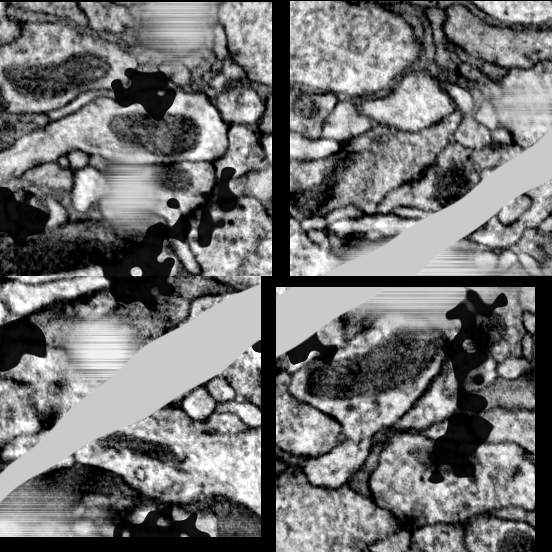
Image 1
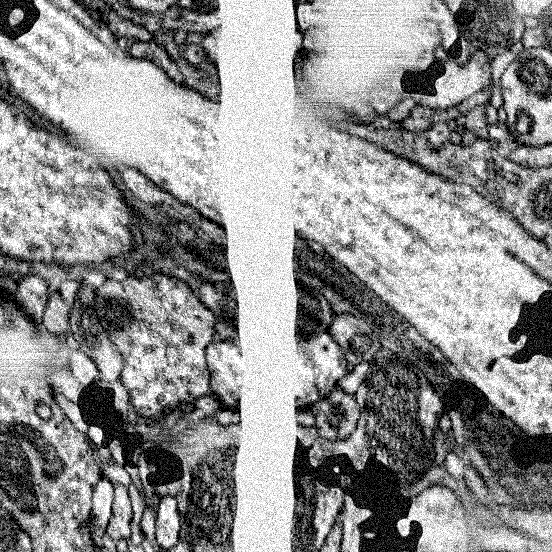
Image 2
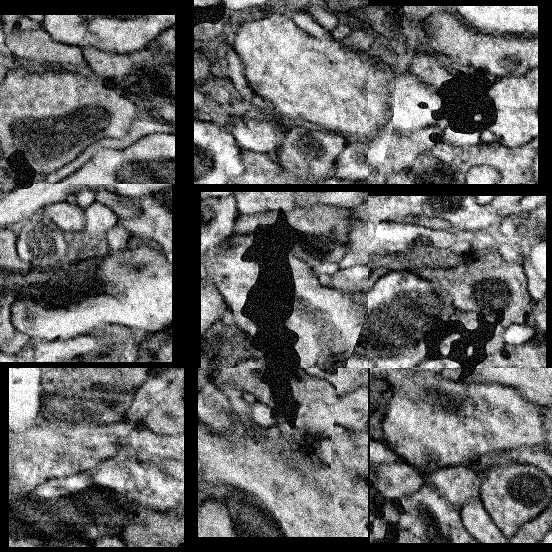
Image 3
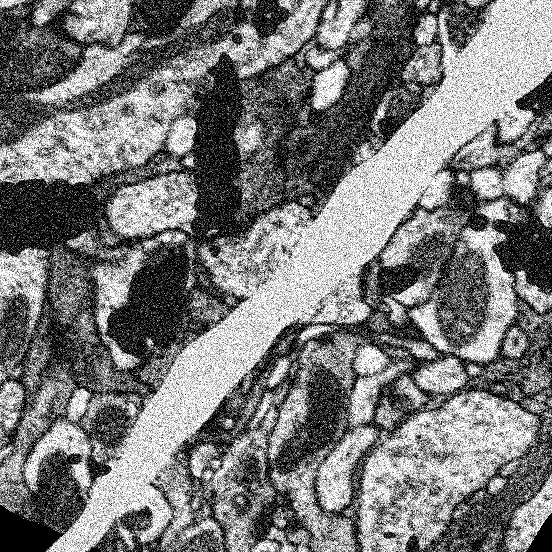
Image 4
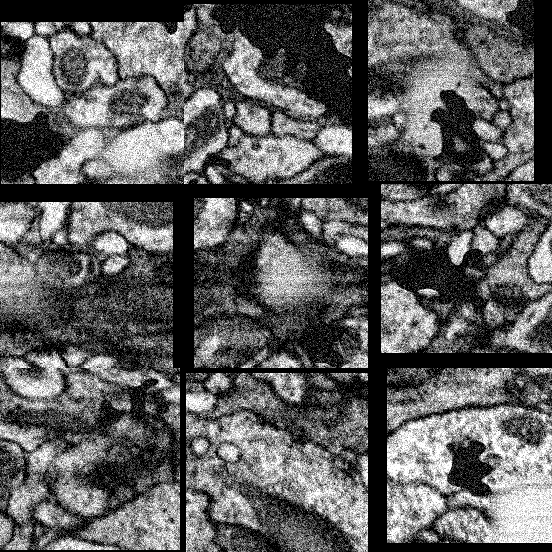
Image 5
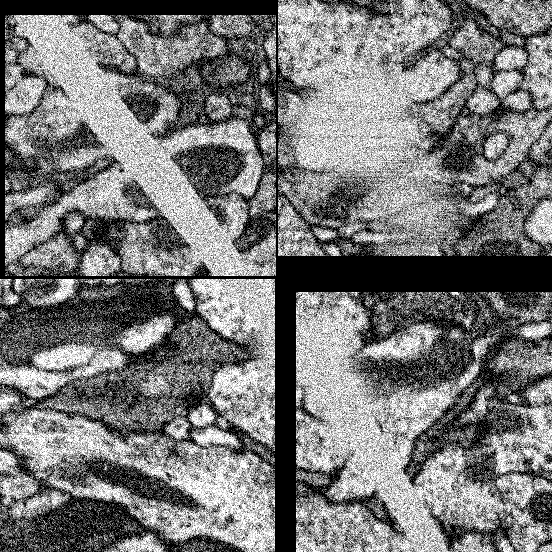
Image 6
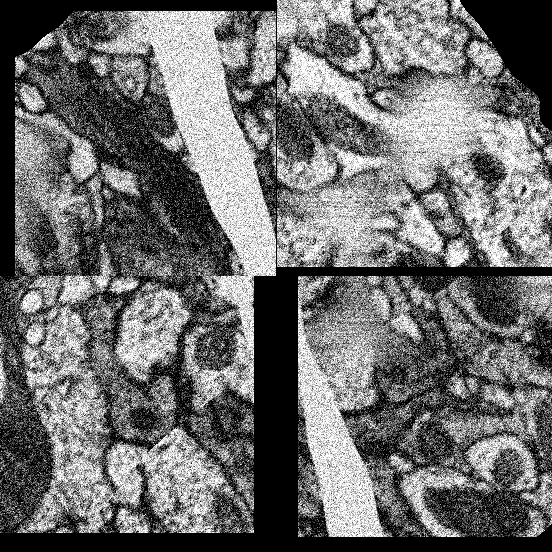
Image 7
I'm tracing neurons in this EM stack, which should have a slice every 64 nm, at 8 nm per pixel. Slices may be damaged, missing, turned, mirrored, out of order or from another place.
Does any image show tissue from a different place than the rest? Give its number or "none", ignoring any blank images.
2

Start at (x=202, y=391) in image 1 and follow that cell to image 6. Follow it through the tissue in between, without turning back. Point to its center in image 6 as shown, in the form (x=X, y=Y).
(x=180, y=428)

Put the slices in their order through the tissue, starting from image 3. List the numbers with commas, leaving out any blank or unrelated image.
3, 1, 6, 4, 7, 5

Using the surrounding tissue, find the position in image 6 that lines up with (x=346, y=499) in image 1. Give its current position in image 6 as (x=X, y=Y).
(x=363, y=523)

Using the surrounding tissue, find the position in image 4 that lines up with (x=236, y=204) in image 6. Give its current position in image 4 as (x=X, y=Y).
(x=413, y=297)

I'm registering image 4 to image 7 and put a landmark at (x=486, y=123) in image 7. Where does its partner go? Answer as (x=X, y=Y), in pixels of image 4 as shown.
(x=510, y=424)

